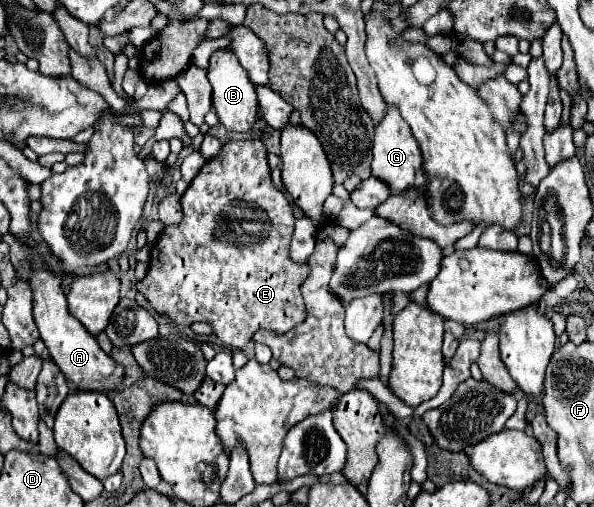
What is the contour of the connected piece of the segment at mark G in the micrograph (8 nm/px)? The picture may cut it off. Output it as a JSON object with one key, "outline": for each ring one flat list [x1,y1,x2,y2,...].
{"outline":[[387,105,387,113,385,117,375,125,375,137,373,137,373,175,387,181,387,185,391,187,391,193,409,189,409,187,417,187,421,191,425,191,427,179,423,175,423,161,421,161,421,151,419,145,415,141,415,137,411,137,411,129,407,129,407,123,403,121,403,117,399,115,399,109,395,109,395,105]]}

